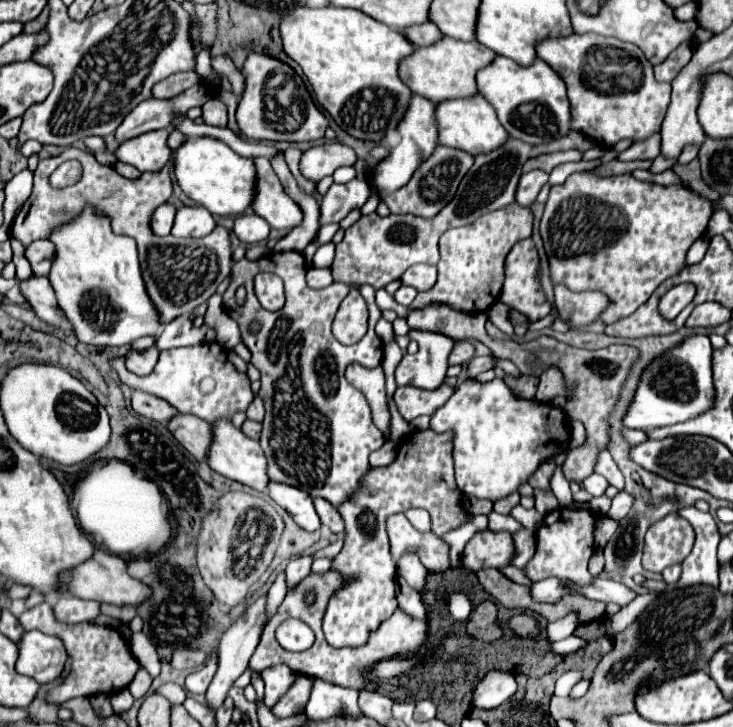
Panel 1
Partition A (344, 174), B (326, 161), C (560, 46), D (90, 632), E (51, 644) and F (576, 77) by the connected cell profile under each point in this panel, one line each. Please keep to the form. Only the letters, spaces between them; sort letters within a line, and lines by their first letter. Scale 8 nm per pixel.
A
B
C F
D
E

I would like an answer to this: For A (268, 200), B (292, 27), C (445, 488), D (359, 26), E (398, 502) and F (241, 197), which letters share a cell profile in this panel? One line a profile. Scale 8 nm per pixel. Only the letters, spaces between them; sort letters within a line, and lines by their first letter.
A
B D
C E
F

